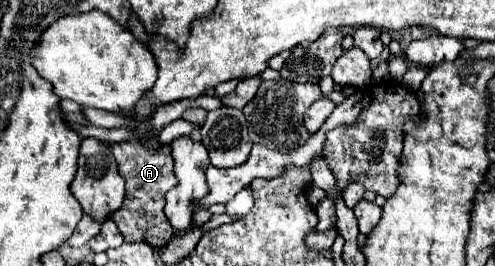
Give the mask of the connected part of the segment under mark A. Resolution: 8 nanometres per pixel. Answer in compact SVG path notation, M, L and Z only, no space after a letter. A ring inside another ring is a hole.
M117 142L111 146L119 172L125 178L125 202L123 206L113 212L113 222L121 230L125 242L149 242L151 246L159 248L163 246L171 236L174 229L169 224L163 206L165 206L165 195L177 184L177 178L173 174L173 158L167 146L163 146L159 152L145 150L139 142Z

